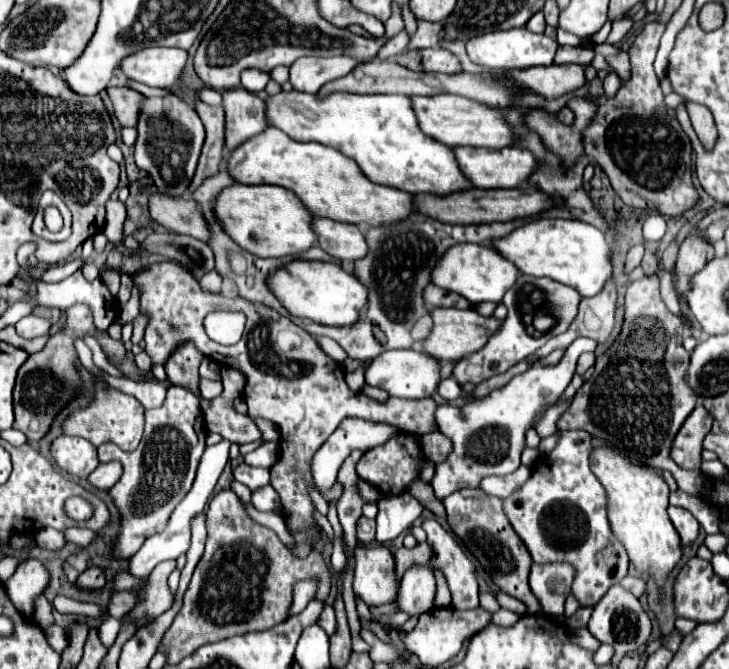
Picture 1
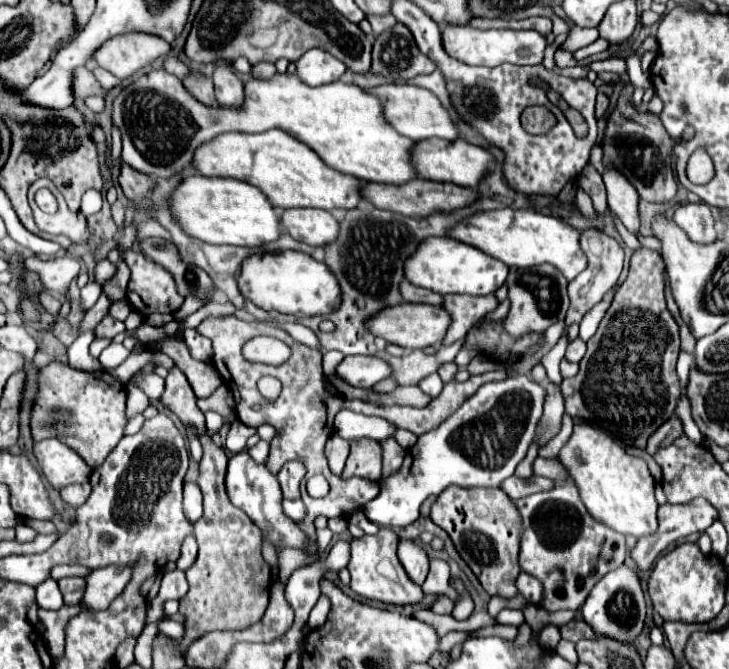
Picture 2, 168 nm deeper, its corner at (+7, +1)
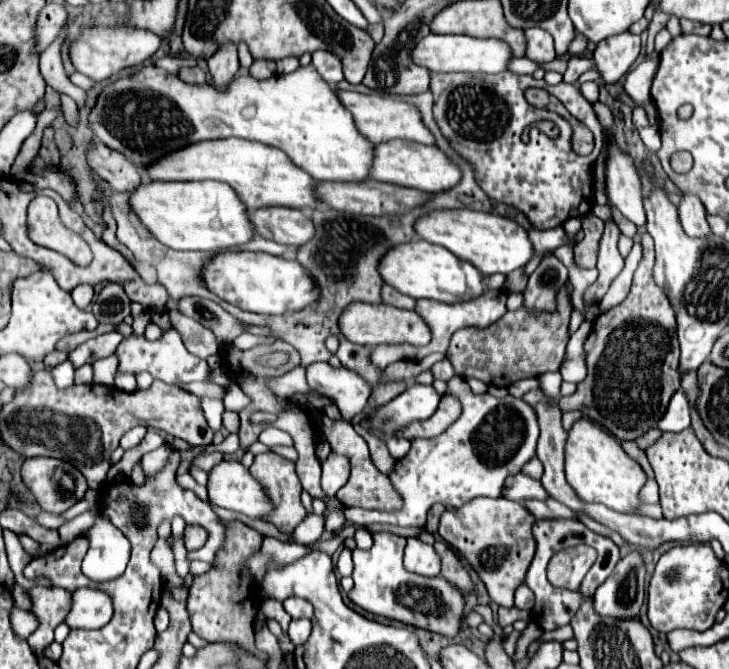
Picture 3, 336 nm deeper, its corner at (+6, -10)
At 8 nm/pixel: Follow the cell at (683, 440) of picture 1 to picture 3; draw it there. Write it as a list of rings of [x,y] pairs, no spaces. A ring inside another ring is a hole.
[[[651,429],[651,431],[647,431],[641,439],[637,439],[637,445],[645,451],[645,449],[651,447],[651,445],[661,437],[661,435],[663,435],[663,431],[659,431],[659,429]]]

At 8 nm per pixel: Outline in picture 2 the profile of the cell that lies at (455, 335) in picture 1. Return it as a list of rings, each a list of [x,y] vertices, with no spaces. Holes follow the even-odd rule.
[[[402,302],[398,306],[382,308],[380,312],[368,318],[368,330],[374,336],[380,336],[386,342],[398,344],[406,350],[422,350],[426,346],[438,346],[446,334],[448,324],[450,324],[450,316],[440,306],[412,304],[412,302]]]

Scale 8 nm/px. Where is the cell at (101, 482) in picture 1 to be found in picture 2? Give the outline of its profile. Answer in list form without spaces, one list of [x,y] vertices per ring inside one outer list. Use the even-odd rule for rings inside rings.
[[[74,484],[74,486],[68,486],[60,492],[60,498],[72,506],[72,508],[78,508],[80,504],[84,504],[88,500],[88,492],[90,492],[90,484]]]

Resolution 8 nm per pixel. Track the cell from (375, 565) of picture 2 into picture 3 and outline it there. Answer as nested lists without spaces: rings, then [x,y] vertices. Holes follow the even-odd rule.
[[[379,531],[373,533],[373,547],[363,551],[353,551],[353,589],[349,591],[349,599],[361,609],[383,615],[387,619],[395,619],[413,627],[423,627],[429,631],[437,631],[441,635],[453,637],[459,631],[459,623],[463,619],[463,597],[455,585],[449,585],[443,577],[421,577],[405,571],[403,567],[403,549],[405,537],[395,533]]]

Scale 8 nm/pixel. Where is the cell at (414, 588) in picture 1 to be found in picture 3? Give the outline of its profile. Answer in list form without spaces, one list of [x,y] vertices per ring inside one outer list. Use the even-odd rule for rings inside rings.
[[[417,537],[407,539],[403,565],[407,571],[423,575],[423,577],[437,577],[441,571],[441,561],[435,549],[431,545],[425,545]]]

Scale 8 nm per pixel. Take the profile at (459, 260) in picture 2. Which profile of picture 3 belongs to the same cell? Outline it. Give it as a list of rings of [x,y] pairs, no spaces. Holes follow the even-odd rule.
[[[423,239],[405,243],[391,249],[379,267],[385,283],[393,285],[399,293],[413,299],[433,299],[441,303],[459,303],[481,297],[485,291],[499,291],[503,287],[505,275],[483,275],[469,261],[459,259],[441,245],[431,245]]]

